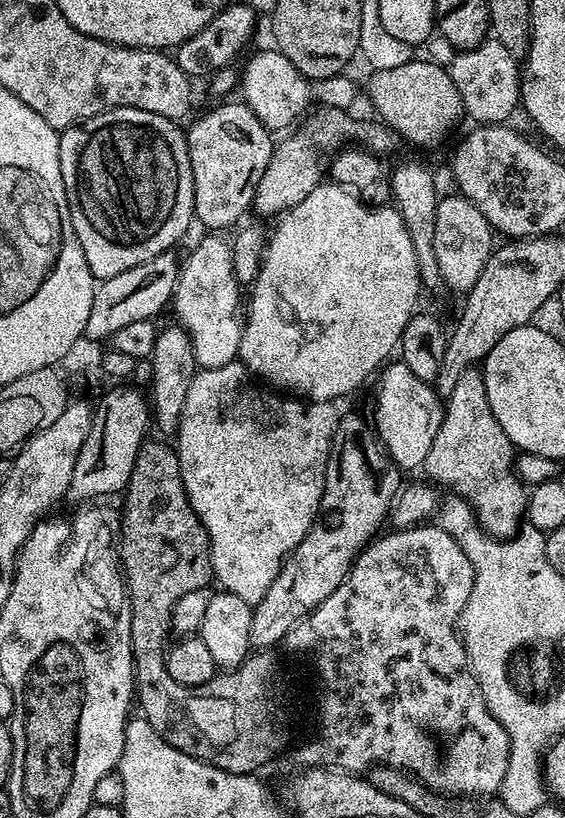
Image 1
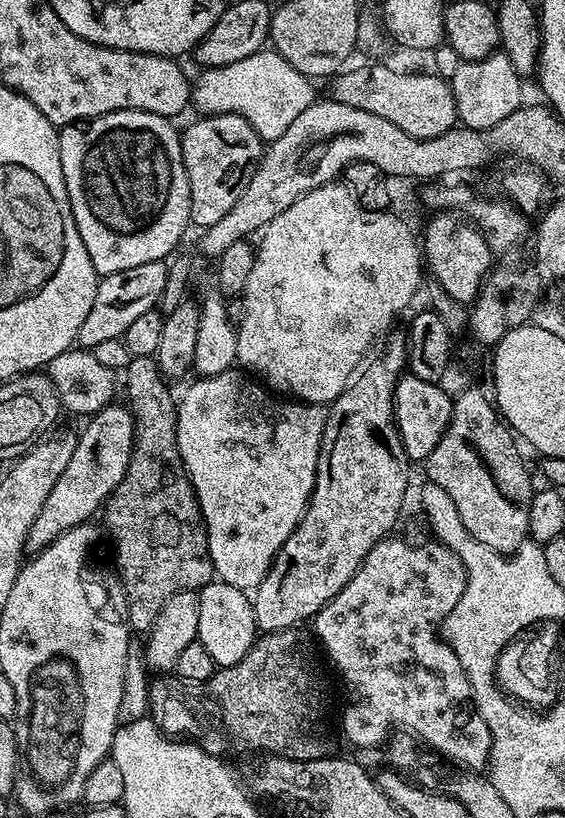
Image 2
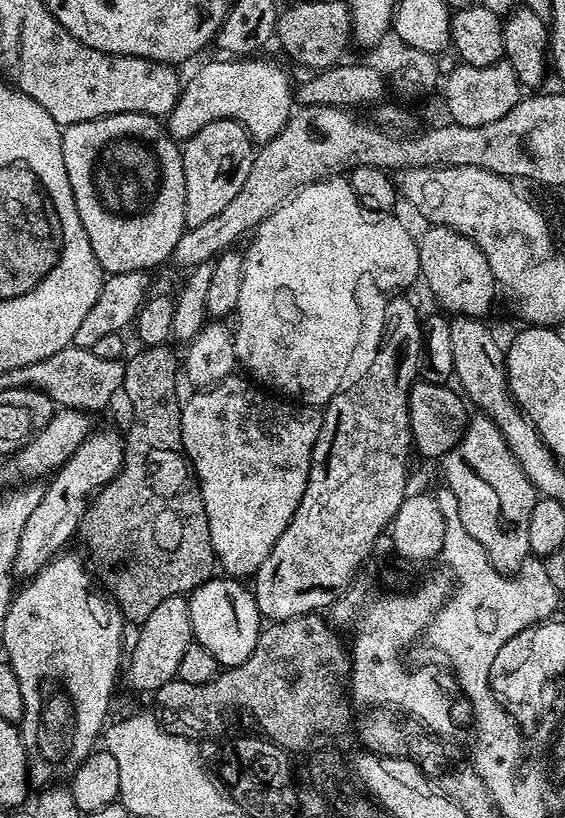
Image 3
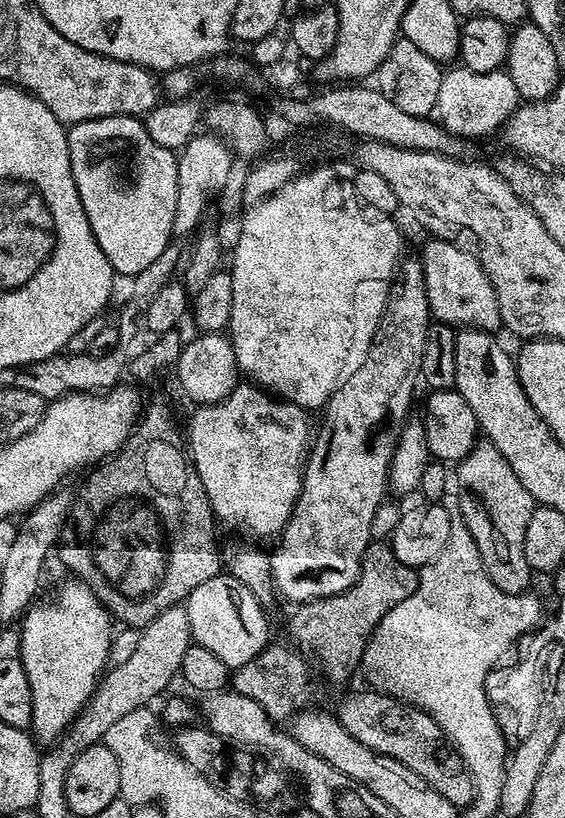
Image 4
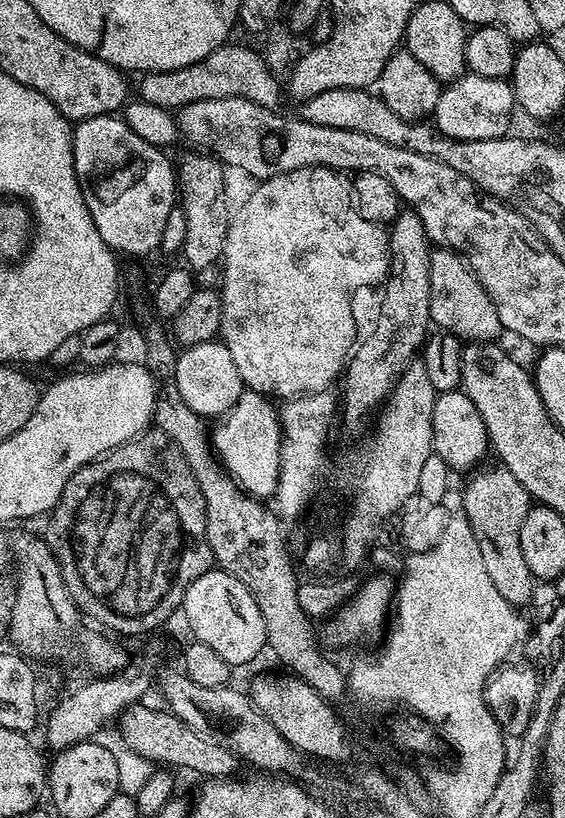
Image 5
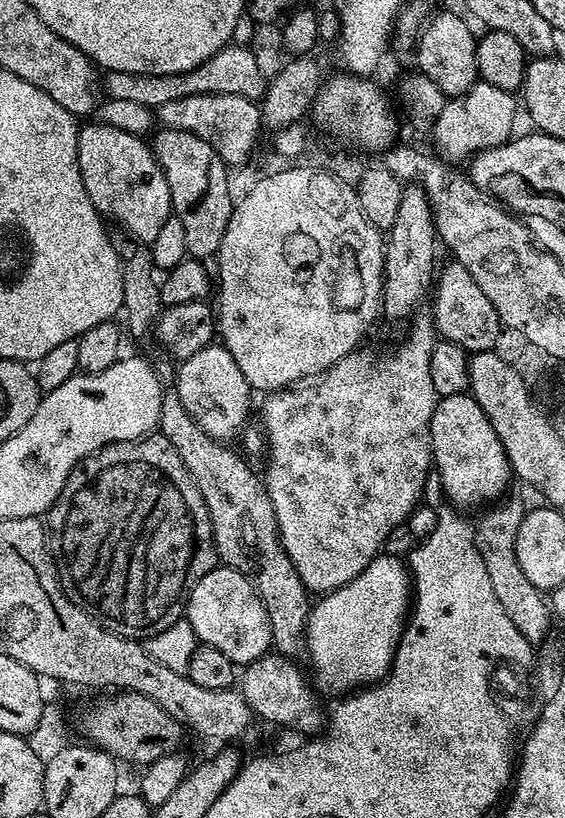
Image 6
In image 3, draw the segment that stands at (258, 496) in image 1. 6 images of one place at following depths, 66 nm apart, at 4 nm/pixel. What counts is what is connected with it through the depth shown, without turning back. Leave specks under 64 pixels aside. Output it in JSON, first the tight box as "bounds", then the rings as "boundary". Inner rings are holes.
{"bounds":[181,374,322,578],"boundary":[[[240,374],[227,376],[224,380],[219,380],[217,384],[205,387],[203,390],[196,390],[192,397],[185,399],[181,410],[181,442],[184,454],[188,457],[188,462],[192,466],[192,471],[196,473],[196,481],[200,483],[200,493],[206,506],[206,518],[210,526],[210,542],[216,551],[216,558],[221,569],[225,568],[227,575],[232,578],[251,577],[266,562],[270,550],[274,550],[274,542],[282,538],[282,530],[294,518],[294,510],[302,502],[302,494],[306,490],[306,482],[310,474],[310,462],[312,461],[312,451],[318,442],[318,430],[322,430],[322,412],[319,407],[301,404],[299,402],[289,402],[284,398],[277,398],[269,394],[263,387],[257,386],[251,379]]]}

